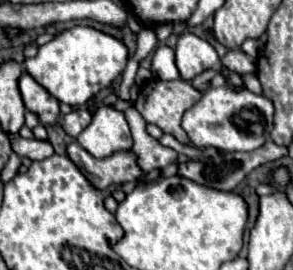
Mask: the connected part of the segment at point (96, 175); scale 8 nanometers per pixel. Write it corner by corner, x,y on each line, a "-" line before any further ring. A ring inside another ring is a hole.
78,143
68,145
68,157
74,165
90,179
96,189
106,189
110,185
120,185
142,177
142,169
138,167
138,157
134,151
116,151
110,157
96,159

